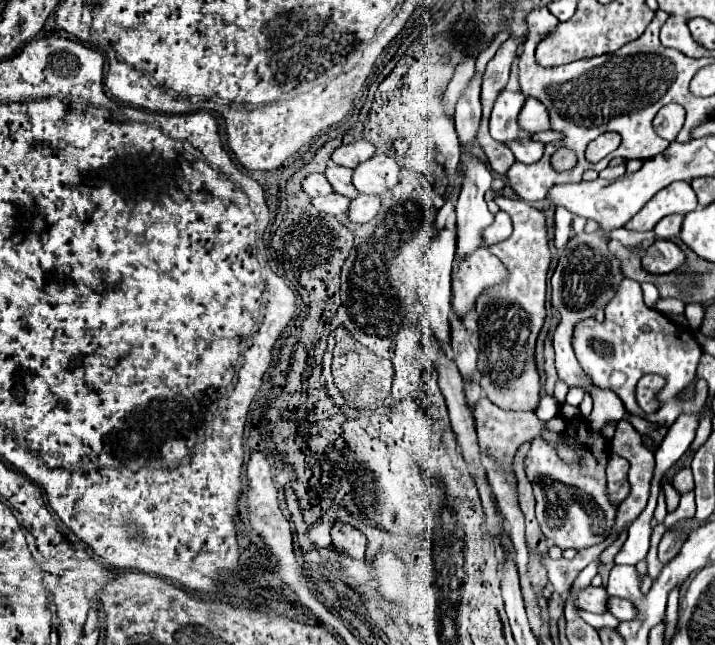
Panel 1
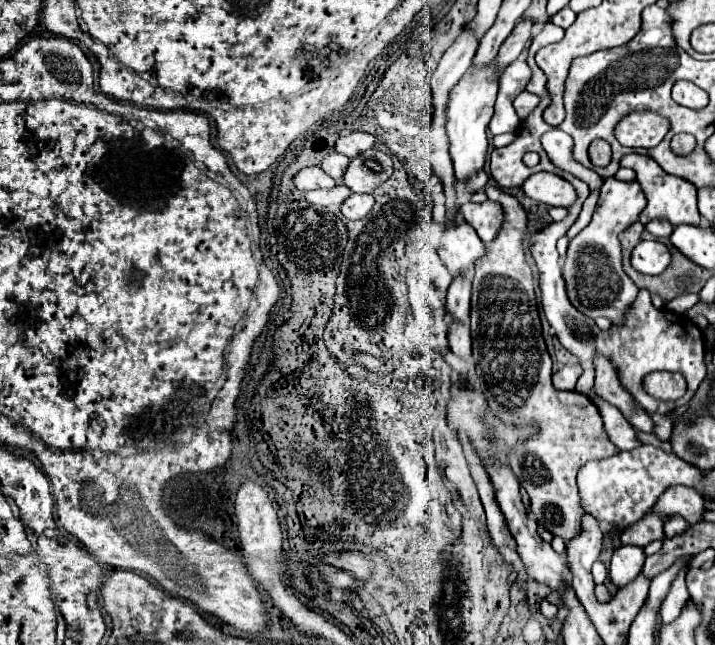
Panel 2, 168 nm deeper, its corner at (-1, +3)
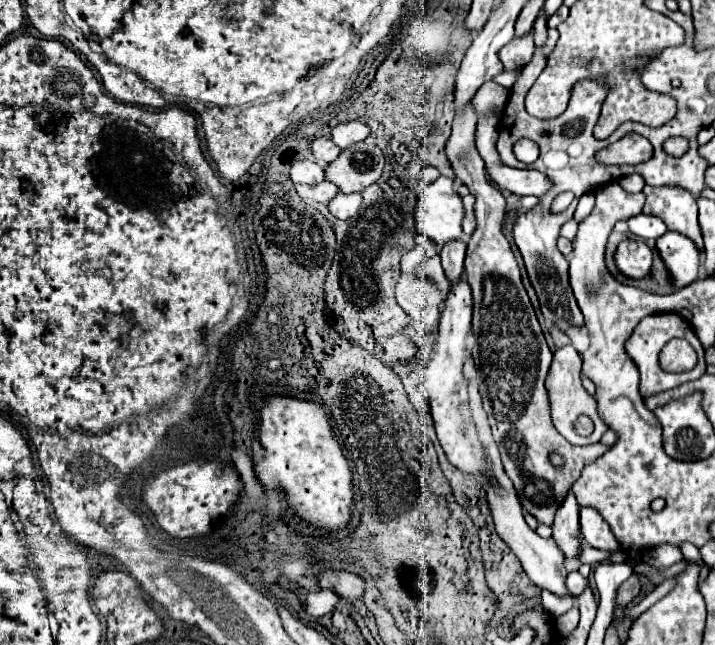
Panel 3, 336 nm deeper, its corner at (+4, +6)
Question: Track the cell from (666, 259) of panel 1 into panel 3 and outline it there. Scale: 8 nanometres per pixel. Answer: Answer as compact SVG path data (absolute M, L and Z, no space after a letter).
M624 239L614 253L614 263L626 277L640 279L652 267L652 251L644 241Z

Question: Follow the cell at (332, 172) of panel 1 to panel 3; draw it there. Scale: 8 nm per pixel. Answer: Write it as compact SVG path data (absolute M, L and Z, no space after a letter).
M316 137L310 147L312 147L314 157L318 161L326 161L326 163L334 161L338 157L338 153L340 153L340 149L334 145L334 141L330 137Z

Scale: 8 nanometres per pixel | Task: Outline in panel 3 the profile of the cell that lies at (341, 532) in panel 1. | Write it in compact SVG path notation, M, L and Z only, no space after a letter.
M324 571L318 579L322 589L334 591L340 599L356 601L364 595L364 581L358 575L346 571Z

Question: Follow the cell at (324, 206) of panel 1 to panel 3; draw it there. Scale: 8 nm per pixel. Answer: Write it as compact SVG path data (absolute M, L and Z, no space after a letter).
M322 181L322 183L316 183L316 185L296 185L296 193L302 199L310 199L310 201L318 201L318 203L328 205L328 201L332 197L336 197L338 189L330 181Z

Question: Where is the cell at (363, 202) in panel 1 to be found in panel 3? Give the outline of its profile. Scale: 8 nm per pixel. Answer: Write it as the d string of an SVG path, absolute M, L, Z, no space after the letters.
M338 193L330 203L328 203L328 211L336 217L336 219L350 219L362 205L362 195L360 193Z

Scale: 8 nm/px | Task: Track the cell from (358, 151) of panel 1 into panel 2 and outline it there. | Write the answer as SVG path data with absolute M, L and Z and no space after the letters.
M349 132L337 140L335 150L339 154L345 154L347 158L355 158L357 154L373 148L373 142L375 142L375 138L367 132Z

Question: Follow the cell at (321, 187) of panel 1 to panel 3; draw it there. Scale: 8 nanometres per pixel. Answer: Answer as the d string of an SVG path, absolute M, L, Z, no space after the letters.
M310 159L296 161L292 165L292 169L290 169L290 179L294 183L310 183L310 185L314 185L314 183L324 181L324 169L318 163L310 161Z

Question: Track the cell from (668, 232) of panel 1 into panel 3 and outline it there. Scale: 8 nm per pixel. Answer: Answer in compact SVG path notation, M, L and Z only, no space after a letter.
M640 213L636 217L630 217L628 219L628 229L642 239L658 239L666 233L666 225L664 225L662 219L656 219L656 217L644 215L644 213Z

